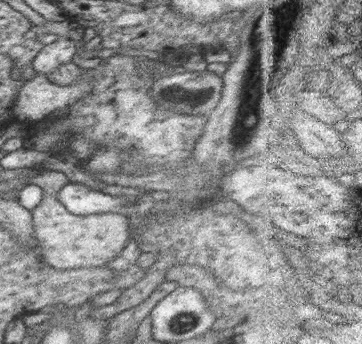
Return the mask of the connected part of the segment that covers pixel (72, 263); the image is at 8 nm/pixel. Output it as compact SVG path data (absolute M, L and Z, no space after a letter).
M45 170L29 179L43 190L41 202L33 211L33 237L38 241L38 253L43 261L57 269L77 269L105 266L115 259L131 239L130 219L126 213L110 212L89 216L74 215L58 200L61 188L70 181L63 172Z

